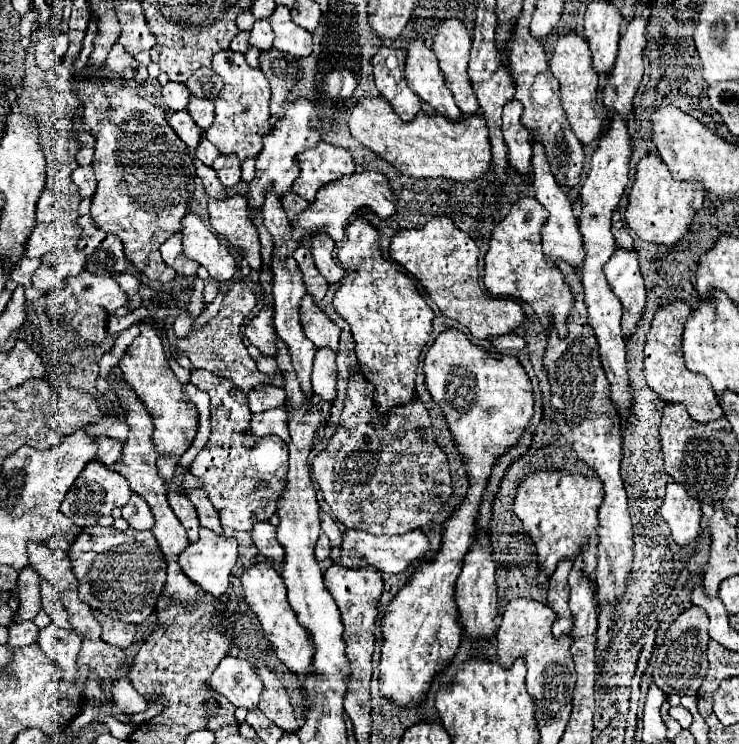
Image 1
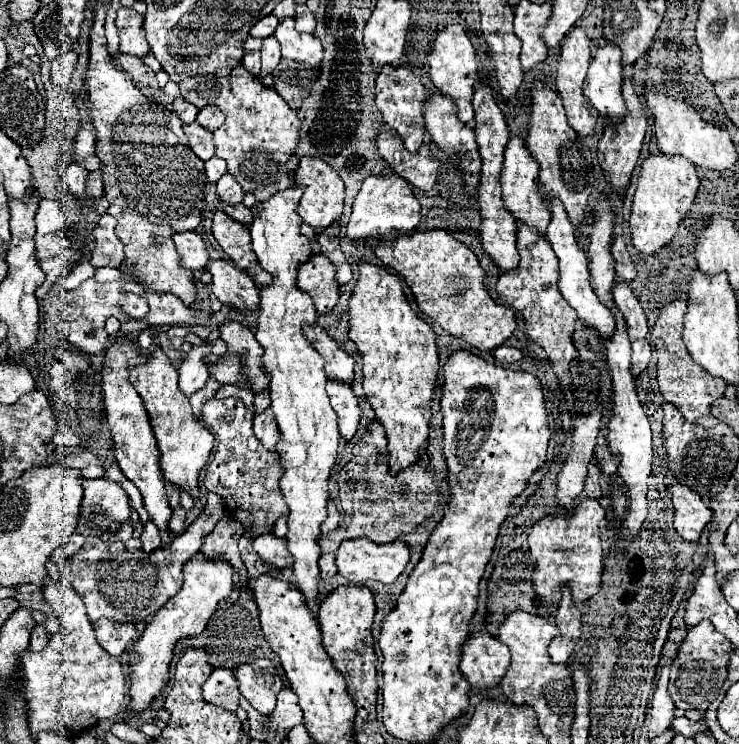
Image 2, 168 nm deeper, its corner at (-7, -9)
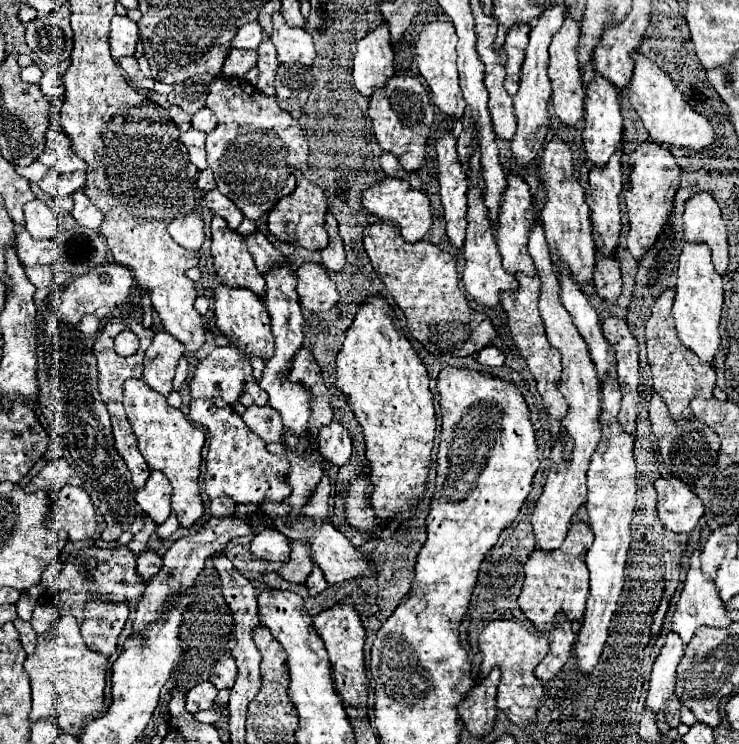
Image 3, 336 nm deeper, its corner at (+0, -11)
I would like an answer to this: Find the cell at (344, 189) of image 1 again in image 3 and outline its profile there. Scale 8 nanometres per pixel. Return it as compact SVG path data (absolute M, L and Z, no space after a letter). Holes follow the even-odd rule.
M386 176L382 182L366 188L362 192L362 206L366 212L374 214L376 218L380 218L382 222L390 222L394 226L400 228L400 236L406 242L418 242L424 238L424 234L430 230L432 226L432 208L430 208L430 200L424 192L420 190L412 190L410 184L402 178L390 178Z

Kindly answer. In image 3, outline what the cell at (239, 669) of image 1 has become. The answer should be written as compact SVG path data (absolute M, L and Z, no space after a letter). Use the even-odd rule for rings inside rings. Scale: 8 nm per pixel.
M200 682L196 684L192 690L188 690L188 698L186 698L186 710L196 714L198 710L208 710L214 708L218 690L214 688L214 684L210 682Z

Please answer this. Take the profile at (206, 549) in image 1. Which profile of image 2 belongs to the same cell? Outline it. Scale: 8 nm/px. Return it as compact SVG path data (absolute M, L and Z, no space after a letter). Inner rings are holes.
M195 556L183 566L183 586L181 590L161 606L153 620L145 626L143 634L135 640L135 644L127 650L127 664L131 676L129 688L129 708L127 716L143 714L149 704L161 696L161 690L169 682L169 664L173 660L175 644L181 638L199 636L209 622L211 614L217 610L217 604L233 592L233 568L223 560L207 560L205 556Z

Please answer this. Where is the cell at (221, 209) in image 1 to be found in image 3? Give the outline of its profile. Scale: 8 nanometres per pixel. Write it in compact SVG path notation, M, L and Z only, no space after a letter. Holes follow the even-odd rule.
M222 216L212 218L212 258L214 266L228 286L242 286L258 296L264 296L266 282L258 272L244 240L238 232L224 224Z

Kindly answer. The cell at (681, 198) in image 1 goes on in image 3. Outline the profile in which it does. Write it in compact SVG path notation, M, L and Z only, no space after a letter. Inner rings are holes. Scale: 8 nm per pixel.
M646 142L642 146L638 146L630 158L628 164L632 168L630 176L628 176L628 192L624 194L624 202L626 202L626 210L628 210L628 250L634 258L642 258L658 240L658 236L662 234L668 214L672 210L672 202L674 196L680 188L680 178L682 178L682 170L676 164L676 158L670 150L663 148L654 142Z

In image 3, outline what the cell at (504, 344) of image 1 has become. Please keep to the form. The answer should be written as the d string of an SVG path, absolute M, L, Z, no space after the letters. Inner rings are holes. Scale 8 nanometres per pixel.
M486 346L478 354L478 362L484 366L502 366L504 364L504 354L496 346Z

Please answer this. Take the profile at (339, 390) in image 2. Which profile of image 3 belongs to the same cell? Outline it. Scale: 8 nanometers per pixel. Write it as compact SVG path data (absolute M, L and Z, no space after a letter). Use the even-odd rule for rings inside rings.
M330 422L326 428L320 428L318 440L320 440L320 454L336 466L342 466L348 462L352 452L352 436L348 428L338 428L338 422Z

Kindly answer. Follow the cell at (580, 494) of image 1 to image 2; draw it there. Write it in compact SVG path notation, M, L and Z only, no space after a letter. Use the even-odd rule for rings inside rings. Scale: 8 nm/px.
M583 500L575 514L543 518L531 528L529 554L535 568L533 588L539 600L549 604L561 602L561 586L569 586L575 602L585 602L597 594L603 574L603 548L599 538L599 522L605 520L605 508L597 500Z

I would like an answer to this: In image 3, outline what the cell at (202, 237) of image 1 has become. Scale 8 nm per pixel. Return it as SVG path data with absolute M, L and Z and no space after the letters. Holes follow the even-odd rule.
M220 282L214 290L214 312L216 312L216 326L220 332L232 340L238 342L238 348L246 352L246 356L258 354L260 358L268 360L274 352L274 336L270 332L270 316L260 302L260 298L248 290L248 288L230 288L224 282Z

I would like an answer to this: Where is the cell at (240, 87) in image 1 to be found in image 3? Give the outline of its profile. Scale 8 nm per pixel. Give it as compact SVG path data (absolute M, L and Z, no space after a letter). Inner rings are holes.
M214 78L210 84L210 94L206 98L206 106L216 114L218 126L206 138L206 152L208 164L214 170L216 186L224 196L234 200L234 204L248 216L250 220L258 220L262 214L270 212L274 204L288 196L296 186L296 172L306 170L308 160L308 144L304 132L286 110L282 110L274 96L264 96L252 84L242 78Z

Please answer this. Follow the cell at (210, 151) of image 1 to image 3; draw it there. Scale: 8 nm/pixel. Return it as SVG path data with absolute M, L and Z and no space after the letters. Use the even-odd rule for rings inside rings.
M204 168L204 170L200 172L200 176L198 176L198 188L206 190L206 192L208 192L208 190L212 190L212 188L216 188L212 168Z

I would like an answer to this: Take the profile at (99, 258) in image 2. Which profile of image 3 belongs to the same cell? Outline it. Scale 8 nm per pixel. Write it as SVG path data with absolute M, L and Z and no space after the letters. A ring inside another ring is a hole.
M84 190L76 192L72 196L74 200L74 208L72 208L72 216L76 218L78 224L82 224L84 228L90 228L94 232L100 230L100 224L102 224L102 214L98 208L92 206L92 202L88 200L88 196L84 194Z

